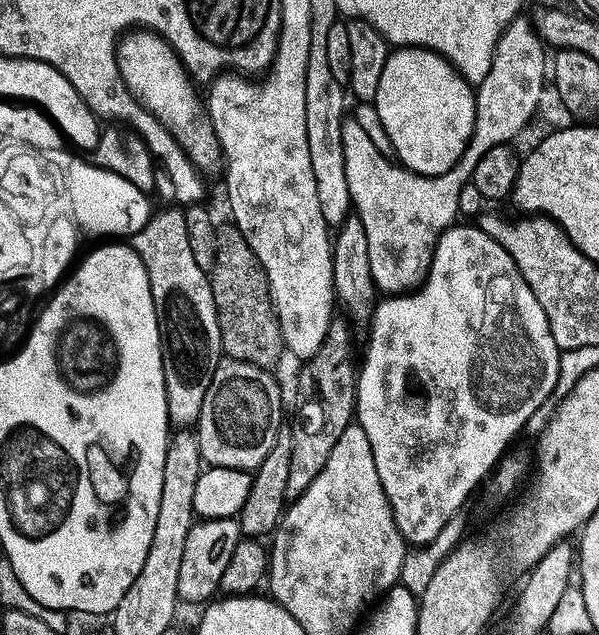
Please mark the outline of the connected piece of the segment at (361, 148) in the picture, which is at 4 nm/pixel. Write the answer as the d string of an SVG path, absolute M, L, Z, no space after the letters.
M516 17L503 29L495 45L491 69L487 77L476 84L475 125L459 161L447 169L447 173L438 175L420 175L392 158L382 155L375 149L374 142L367 137L355 118L346 118L343 133L343 169L347 169L347 189L352 210L363 221L363 230L367 232L367 254L371 256L371 277L373 284L381 293L408 293L424 280L433 260L433 250L437 236L454 226L459 215L459 193L475 173L475 165L496 143L512 144L513 138L528 125L541 103L541 90L547 83L547 48L533 28L532 18Z

